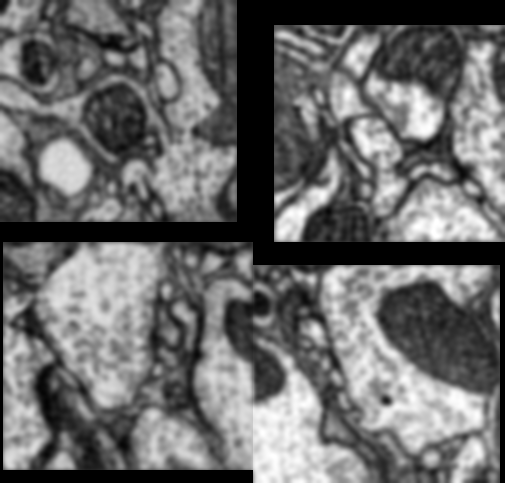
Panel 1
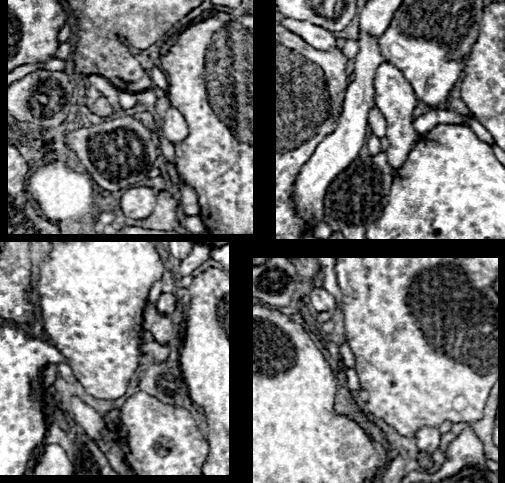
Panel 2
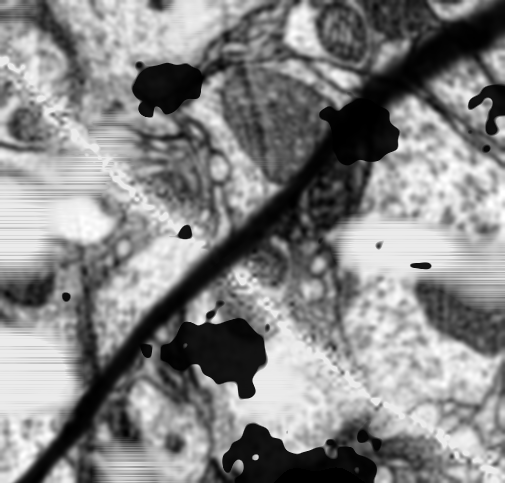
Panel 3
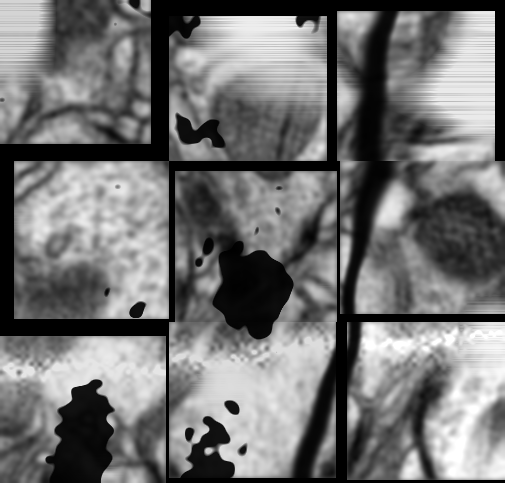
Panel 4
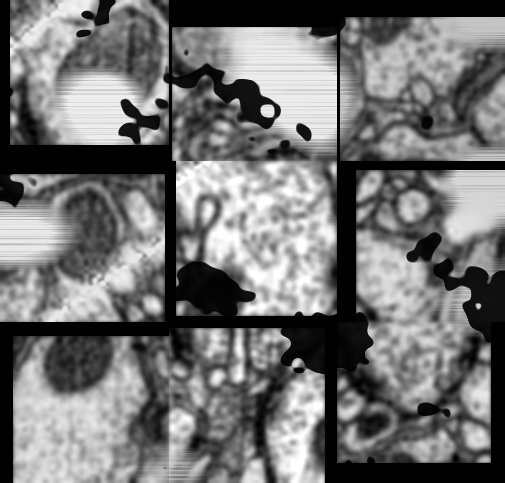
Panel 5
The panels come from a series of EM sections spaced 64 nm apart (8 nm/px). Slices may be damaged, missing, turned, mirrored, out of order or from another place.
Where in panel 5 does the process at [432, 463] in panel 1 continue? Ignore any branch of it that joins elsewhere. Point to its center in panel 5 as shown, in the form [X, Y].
[423, 93]

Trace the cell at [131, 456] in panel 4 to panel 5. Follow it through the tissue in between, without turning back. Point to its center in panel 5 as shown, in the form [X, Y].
[447, 110]

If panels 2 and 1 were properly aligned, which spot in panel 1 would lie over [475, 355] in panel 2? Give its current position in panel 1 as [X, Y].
[464, 370]

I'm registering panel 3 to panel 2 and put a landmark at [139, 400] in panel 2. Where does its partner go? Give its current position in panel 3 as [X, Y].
[143, 387]

